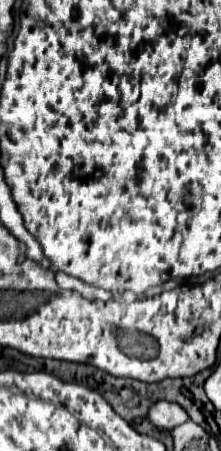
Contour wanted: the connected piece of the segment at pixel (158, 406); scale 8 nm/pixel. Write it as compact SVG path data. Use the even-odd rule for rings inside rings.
M157 401L155 405L149 407L147 419L149 419L155 427L171 431L171 429L175 429L177 425L189 421L189 415L187 415L187 411L185 411L181 405L177 405L177 403Z

